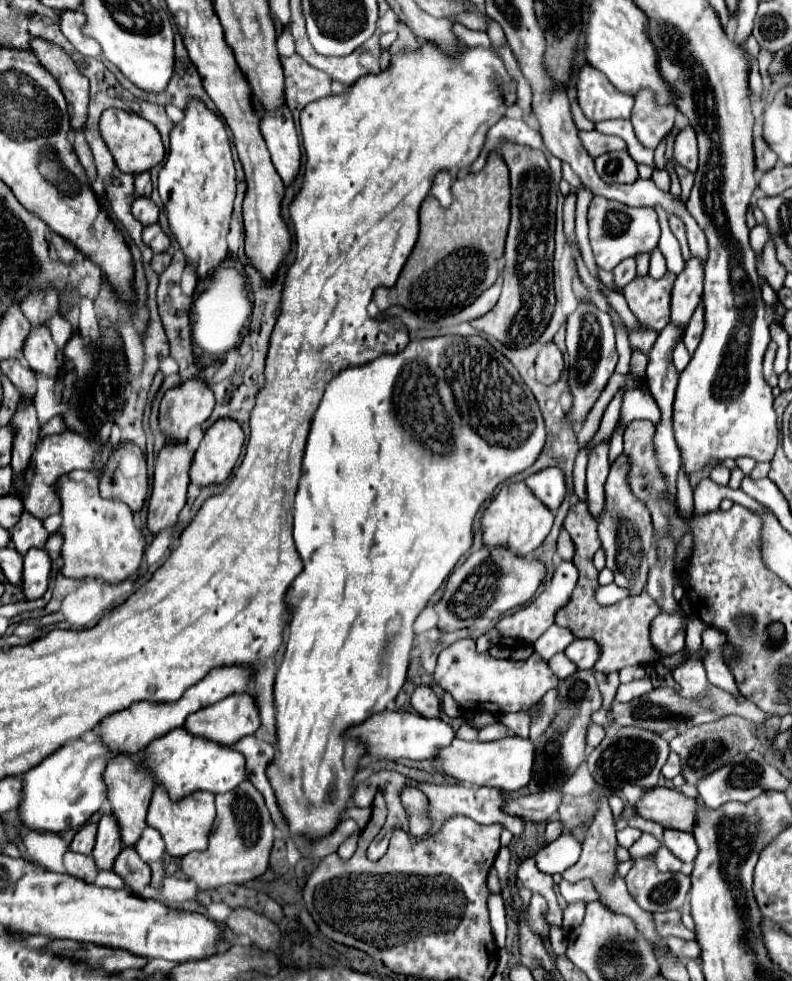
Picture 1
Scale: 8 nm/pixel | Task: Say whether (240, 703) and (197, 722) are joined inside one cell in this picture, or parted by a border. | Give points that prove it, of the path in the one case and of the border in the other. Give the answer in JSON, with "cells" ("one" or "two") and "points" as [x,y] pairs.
{"cells":"one","points":[[232,700]]}

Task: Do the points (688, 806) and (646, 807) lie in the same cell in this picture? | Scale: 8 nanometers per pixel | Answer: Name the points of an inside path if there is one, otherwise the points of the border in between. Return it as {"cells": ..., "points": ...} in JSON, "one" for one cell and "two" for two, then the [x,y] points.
{"cells":"one","points":[[666,805]]}

